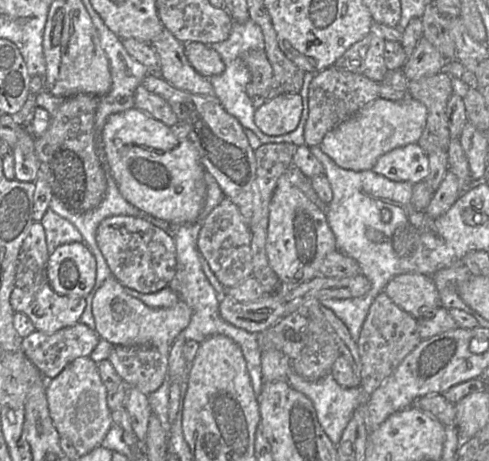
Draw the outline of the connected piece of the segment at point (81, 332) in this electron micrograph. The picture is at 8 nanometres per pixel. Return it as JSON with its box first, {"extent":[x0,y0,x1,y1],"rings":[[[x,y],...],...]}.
{"extent":[21,322,100,380],"rings":[[[78,322],[50,335],[34,331],[23,338],[21,349],[44,378],[51,380],[75,359],[89,357],[100,339],[95,330]]]}

